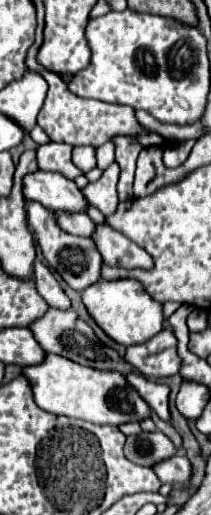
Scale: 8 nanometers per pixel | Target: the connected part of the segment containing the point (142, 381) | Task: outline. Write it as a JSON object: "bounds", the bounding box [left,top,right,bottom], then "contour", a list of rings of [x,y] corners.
{"bounds":[127,373,171,421],"contour":[[[141,373],[127,375],[127,381],[139,391],[139,395],[149,403],[149,407],[163,421],[171,421],[171,413],[169,413],[169,387],[167,385],[157,383],[153,379],[147,379]]]}

